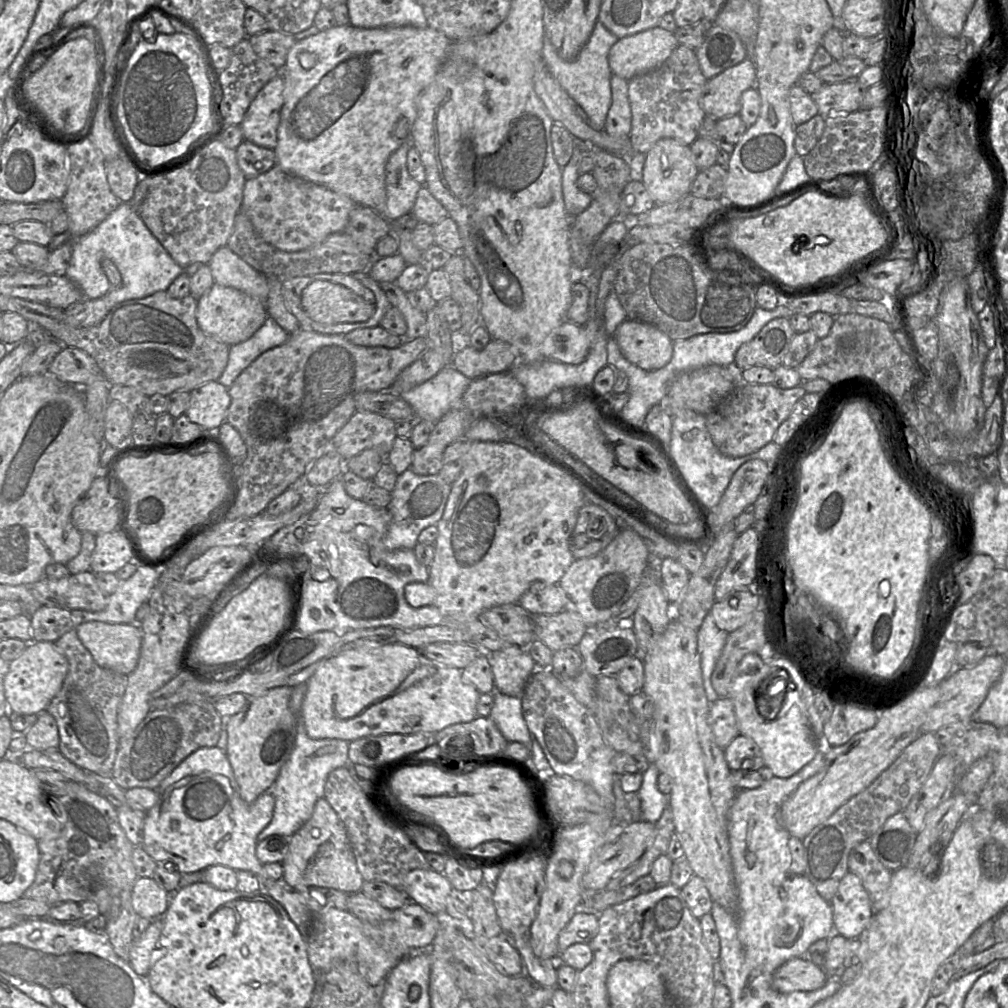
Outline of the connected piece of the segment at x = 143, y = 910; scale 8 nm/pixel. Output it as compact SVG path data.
M152 878L135 881L131 892L131 903L139 917L149 920L158 919L167 911L170 894Z

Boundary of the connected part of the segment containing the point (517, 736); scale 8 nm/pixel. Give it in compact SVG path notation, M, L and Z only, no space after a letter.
M495 686L492 696L493 707L489 717L508 742L524 744L530 750L531 757L531 733L523 718L521 697L502 694Z

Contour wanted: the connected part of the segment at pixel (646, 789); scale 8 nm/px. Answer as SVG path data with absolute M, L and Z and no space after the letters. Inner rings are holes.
M649 764L642 773L642 784L637 791L641 801L642 820L655 824L663 810L668 806L668 796L657 788L659 770L654 764Z

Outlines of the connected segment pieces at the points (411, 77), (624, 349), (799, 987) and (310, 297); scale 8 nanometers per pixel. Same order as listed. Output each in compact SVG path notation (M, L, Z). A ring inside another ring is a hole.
M351 24L336 25L298 40L281 70L284 103L274 148L276 165L289 174L344 194L384 217L387 161L402 144L411 142L418 96L433 81L451 44L448 37L431 27L358 28Z
M626 319L613 336L622 355L643 370L658 370L672 358L672 339L650 323Z
M792 958L772 975L772 988L780 993L793 991L812 991L821 988L828 981L823 969L804 958Z
M326 280L309 284L302 291L301 304L313 321L328 325L364 322L375 312L375 304L343 285Z

